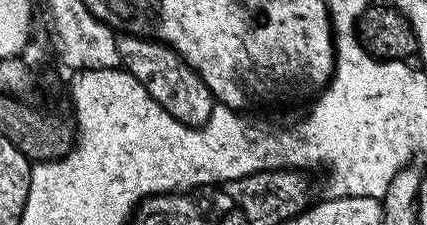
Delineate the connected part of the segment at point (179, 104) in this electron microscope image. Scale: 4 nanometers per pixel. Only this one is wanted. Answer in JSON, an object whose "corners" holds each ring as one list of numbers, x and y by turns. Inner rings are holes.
{"corners":[[123,34,118,37,119,59,122,67,149,90,153,99,162,106,166,112,173,114,177,122,187,124,190,128,201,128,217,107,217,101,211,95,209,86,193,71,179,55,158,40]]}

